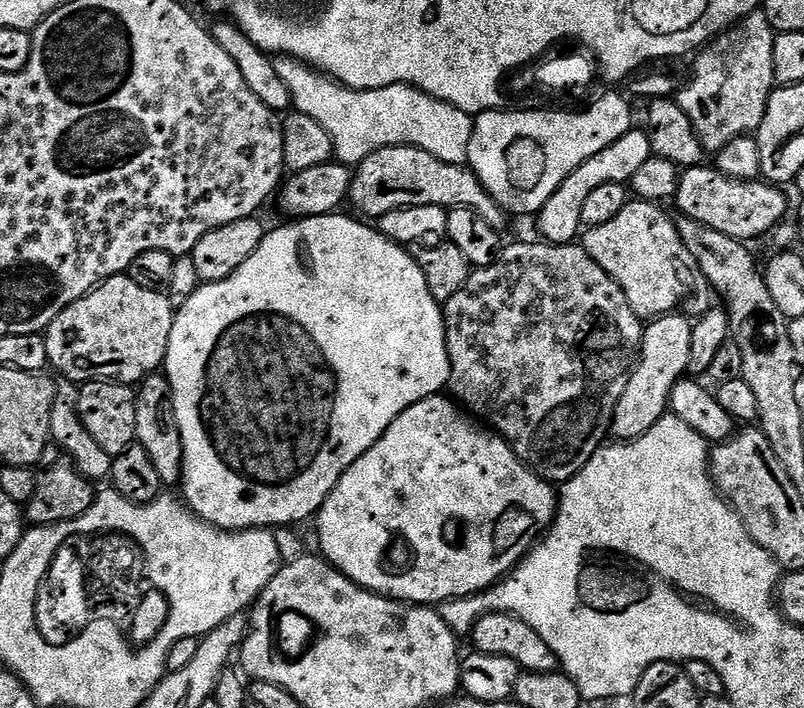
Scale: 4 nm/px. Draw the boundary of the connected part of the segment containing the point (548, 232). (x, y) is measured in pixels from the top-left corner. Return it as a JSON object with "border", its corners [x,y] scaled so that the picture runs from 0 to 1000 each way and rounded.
{"border":[[[787,184],[780,186],[769,201],[764,201],[754,212],[739,218],[714,246],[709,246],[684,274],[684,280],[672,292],[665,306],[667,316],[672,321],[670,338],[679,345],[709,345],[723,332],[724,328],[724,290],[728,288],[730,277],[744,263],[755,260],[780,261],[789,251],[789,244],[811,222],[811,203],[806,199],[805,185]]]}

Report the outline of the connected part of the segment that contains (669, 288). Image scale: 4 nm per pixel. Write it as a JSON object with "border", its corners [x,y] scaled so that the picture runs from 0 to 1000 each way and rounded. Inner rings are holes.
{"border":[[[782,281],[781,290],[769,301],[769,308],[759,308],[754,319],[730,323],[724,333],[724,347],[731,355],[734,364],[739,364],[739,370],[744,370],[744,376],[749,376],[749,381],[754,381],[754,387],[759,387],[764,398],[769,398],[769,404],[779,415],[779,427],[784,427],[789,444],[797,449],[840,442],[845,436],[841,434],[856,418],[840,370],[841,364],[852,366],[854,356],[837,306],[831,306],[823,295],[821,288],[811,288],[807,282]]]}

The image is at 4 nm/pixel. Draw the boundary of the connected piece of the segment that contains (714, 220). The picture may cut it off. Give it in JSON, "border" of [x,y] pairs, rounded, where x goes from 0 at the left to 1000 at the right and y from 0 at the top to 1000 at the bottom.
{"border":[[[876,236],[852,237],[846,243],[846,261],[838,278],[846,305],[873,314],[873,319],[883,319],[883,325],[903,331],[903,336],[927,342],[937,342],[944,333],[954,335],[969,316],[976,315],[980,282],[966,261],[944,253],[914,254],[899,249],[889,236]]]}

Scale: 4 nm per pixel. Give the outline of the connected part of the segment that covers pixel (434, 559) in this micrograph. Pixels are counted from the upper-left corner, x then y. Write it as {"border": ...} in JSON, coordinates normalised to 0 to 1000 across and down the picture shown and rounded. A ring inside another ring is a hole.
{"border":[[[552,556],[530,562],[504,579],[478,609],[475,619],[470,619],[470,624],[465,624],[465,630],[460,630],[460,636],[455,636],[455,641],[447,644],[428,665],[425,675],[418,682],[412,698],[404,703],[403,713],[398,716],[392,740],[394,739],[393,751],[398,756],[399,775],[397,774],[397,778],[403,790],[414,802],[420,804],[427,814],[433,814],[442,825],[448,826],[449,831],[496,847],[509,856],[546,856],[553,850],[566,850],[590,842],[593,836],[601,836],[611,831],[613,825],[626,819],[687,744],[687,737],[692,732],[694,701],[683,679],[675,678],[655,655],[644,648],[626,616],[606,603],[602,603],[603,606],[596,605],[591,596],[593,597],[586,586],[573,581]]]}

